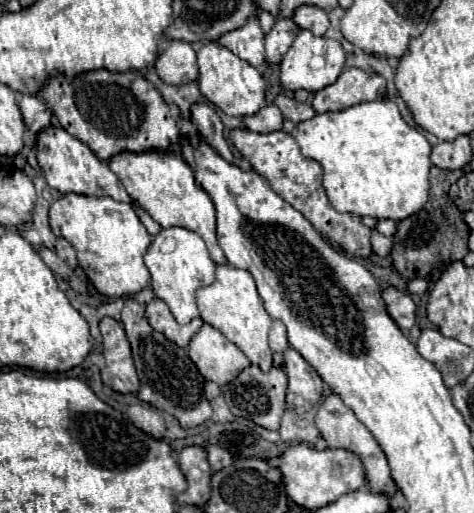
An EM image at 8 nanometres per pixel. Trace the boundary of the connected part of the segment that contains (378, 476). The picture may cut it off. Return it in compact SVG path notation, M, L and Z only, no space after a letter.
M331 393L319 407L317 415L315 415L315 425L321 433L321 437L327 441L329 449L345 449L355 453L365 469L365 481L367 481L367 489L373 495L387 495L387 497L395 497L397 487L389 475L389 465L387 465L387 457L381 451L381 447L377 445L377 441L373 439L373 435L367 431L367 427L355 417L355 413L351 409L345 407L345 403L341 401L339 395Z

